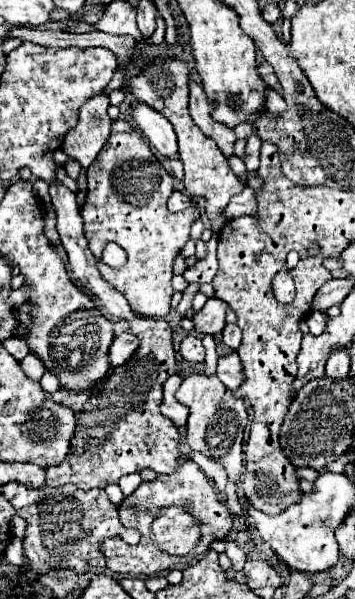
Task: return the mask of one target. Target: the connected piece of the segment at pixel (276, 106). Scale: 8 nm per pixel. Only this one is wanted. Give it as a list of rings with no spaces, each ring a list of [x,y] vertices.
[[[269,89],[267,91],[267,101],[265,101],[265,109],[269,111],[269,113],[273,113],[273,115],[281,115],[285,109],[287,109],[287,105],[285,105],[285,101],[283,101],[283,97],[277,93],[277,91],[273,91],[273,89]]]

